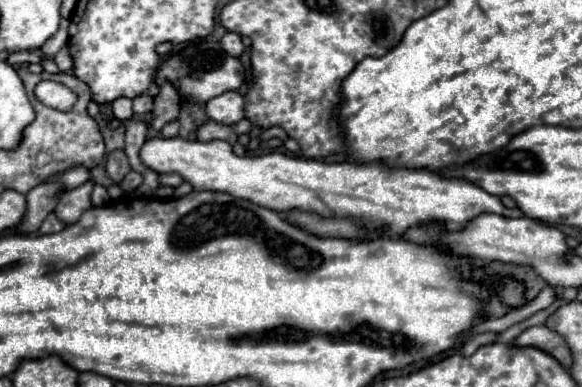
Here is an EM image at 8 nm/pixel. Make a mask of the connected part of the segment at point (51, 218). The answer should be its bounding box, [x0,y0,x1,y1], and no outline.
[39,213,65,233]

